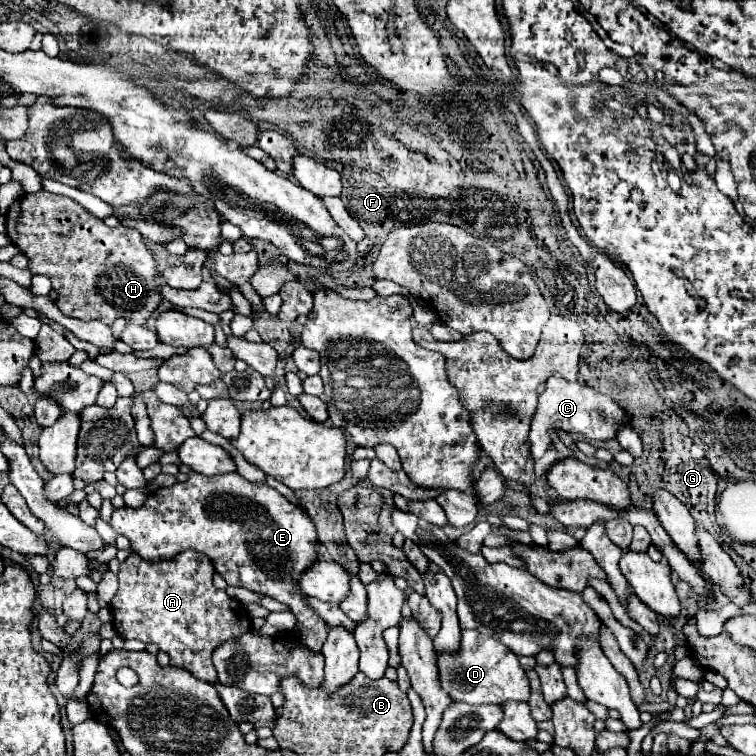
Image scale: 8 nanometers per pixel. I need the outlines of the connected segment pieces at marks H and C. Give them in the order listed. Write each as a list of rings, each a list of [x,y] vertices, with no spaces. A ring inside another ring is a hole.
[[[48,191],[26,193],[8,209],[6,233],[30,259],[28,269],[52,281],[58,293],[56,305],[64,315],[80,315],[82,321],[98,319],[106,325],[124,317],[126,323],[146,327],[162,303],[160,273],[142,235],[128,227],[110,229],[70,197]]]
[[[552,375],[546,381],[546,391],[538,399],[538,409],[532,419],[530,427],[530,453],[534,459],[540,459],[548,445],[552,443],[548,437],[548,429],[564,429],[568,433],[578,433],[590,441],[606,441],[614,439],[620,425],[628,423],[626,413],[620,409],[620,405],[614,403],[612,397],[602,395],[588,385],[580,383],[568,383],[560,375]]]

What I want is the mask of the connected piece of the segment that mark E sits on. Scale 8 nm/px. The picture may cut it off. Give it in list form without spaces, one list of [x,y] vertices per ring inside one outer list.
[[[190,473],[188,481],[180,483],[176,481],[172,487],[158,489],[148,495],[146,503],[138,509],[114,509],[114,515],[110,519],[110,525],[116,533],[128,537],[134,553],[138,553],[146,561],[162,561],[172,559],[174,555],[194,549],[202,551],[216,563],[216,571],[224,577],[228,585],[244,587],[254,593],[272,597],[280,603],[286,603],[290,611],[296,617],[296,631],[306,643],[306,647],[314,647],[316,651],[322,649],[322,643],[326,639],[326,623],[304,603],[302,593],[298,591],[296,579],[298,575],[316,561],[316,529],[310,517],[296,505],[292,505],[284,495],[280,495],[276,489],[268,485],[256,485],[240,477],[238,473],[226,473],[216,477],[206,477],[198,473]]]

